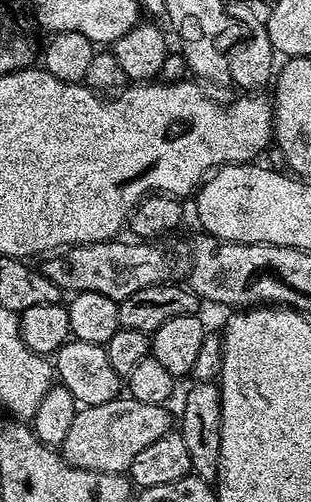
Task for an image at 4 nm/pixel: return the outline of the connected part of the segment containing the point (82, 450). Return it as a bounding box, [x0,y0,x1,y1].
[63,397,166,472]

